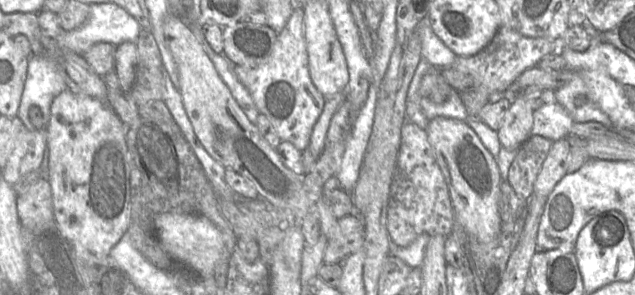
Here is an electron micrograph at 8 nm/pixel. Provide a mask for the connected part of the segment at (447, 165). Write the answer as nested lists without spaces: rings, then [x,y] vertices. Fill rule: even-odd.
[[[437,117],[425,131],[448,188],[454,218],[468,237],[482,243],[493,241],[501,224],[498,208],[501,177],[495,158],[464,121]]]

